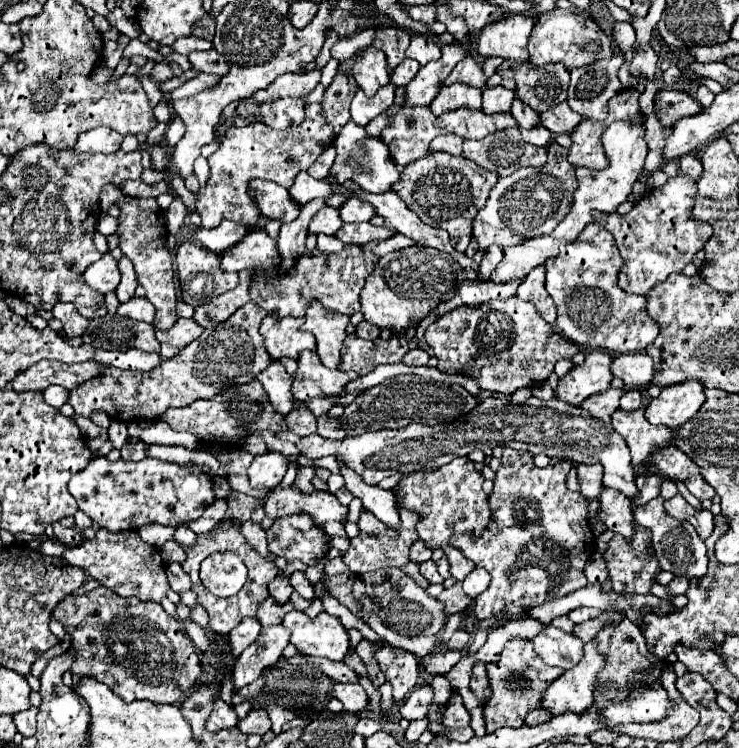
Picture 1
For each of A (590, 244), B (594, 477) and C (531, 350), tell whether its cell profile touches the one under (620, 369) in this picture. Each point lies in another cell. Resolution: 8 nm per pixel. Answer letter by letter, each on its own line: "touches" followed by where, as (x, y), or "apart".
A: touches (628, 352)
B: apart
C: apart

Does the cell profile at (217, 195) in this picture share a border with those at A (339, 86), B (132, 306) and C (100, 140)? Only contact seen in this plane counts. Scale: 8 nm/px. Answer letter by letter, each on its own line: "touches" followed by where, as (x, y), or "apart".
A: touches (327, 119)
B: apart
C: apart

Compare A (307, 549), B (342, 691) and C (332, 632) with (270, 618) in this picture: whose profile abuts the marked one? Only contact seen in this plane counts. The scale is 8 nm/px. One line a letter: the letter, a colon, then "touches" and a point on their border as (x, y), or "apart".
A: apart
B: apart
C: touches (286, 614)

